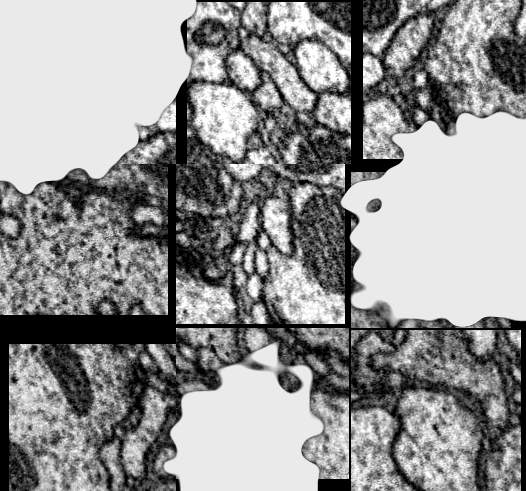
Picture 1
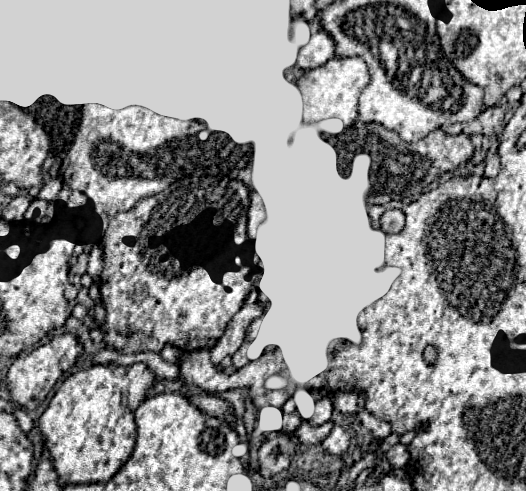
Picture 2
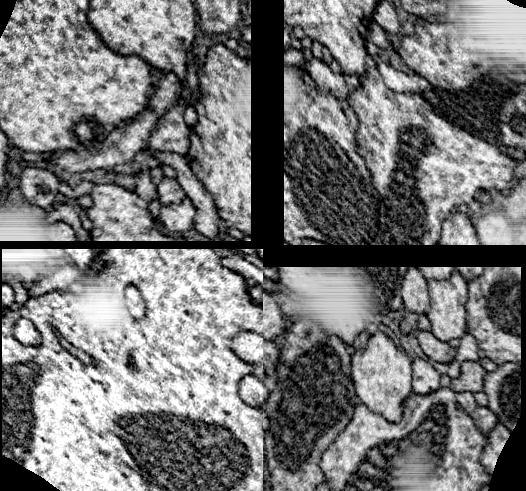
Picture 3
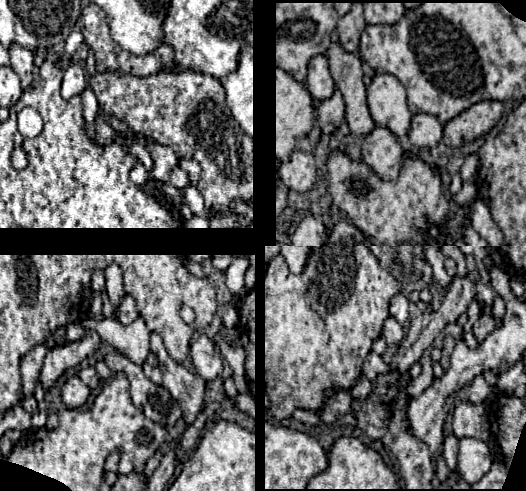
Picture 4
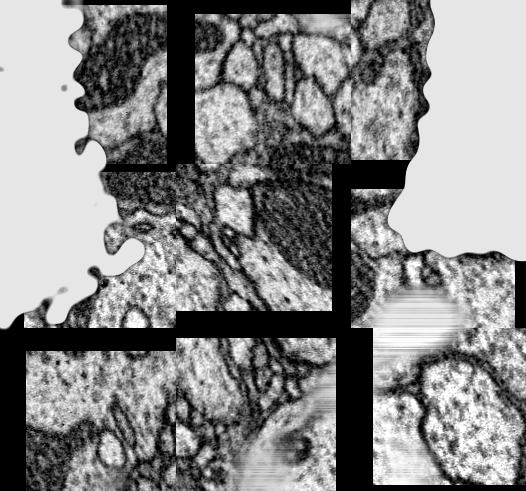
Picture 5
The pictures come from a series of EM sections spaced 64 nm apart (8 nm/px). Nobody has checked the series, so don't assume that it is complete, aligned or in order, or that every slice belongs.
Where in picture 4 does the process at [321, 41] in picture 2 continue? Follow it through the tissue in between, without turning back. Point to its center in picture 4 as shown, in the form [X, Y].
[321, 85]

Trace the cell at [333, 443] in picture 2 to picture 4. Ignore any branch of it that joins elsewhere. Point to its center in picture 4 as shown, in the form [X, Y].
[75, 394]

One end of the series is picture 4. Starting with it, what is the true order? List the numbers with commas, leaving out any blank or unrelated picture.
4, 1, 5, 3, 2

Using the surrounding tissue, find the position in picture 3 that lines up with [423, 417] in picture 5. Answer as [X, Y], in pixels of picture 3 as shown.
[131, 54]

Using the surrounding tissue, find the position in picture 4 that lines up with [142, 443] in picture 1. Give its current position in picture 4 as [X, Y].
[64, 370]

